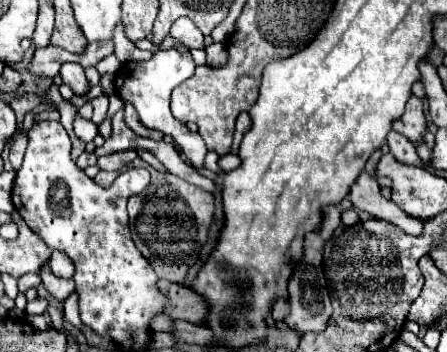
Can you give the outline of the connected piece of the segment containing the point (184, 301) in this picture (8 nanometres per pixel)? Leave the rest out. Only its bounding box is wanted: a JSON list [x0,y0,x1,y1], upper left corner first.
[157,279,209,325]

